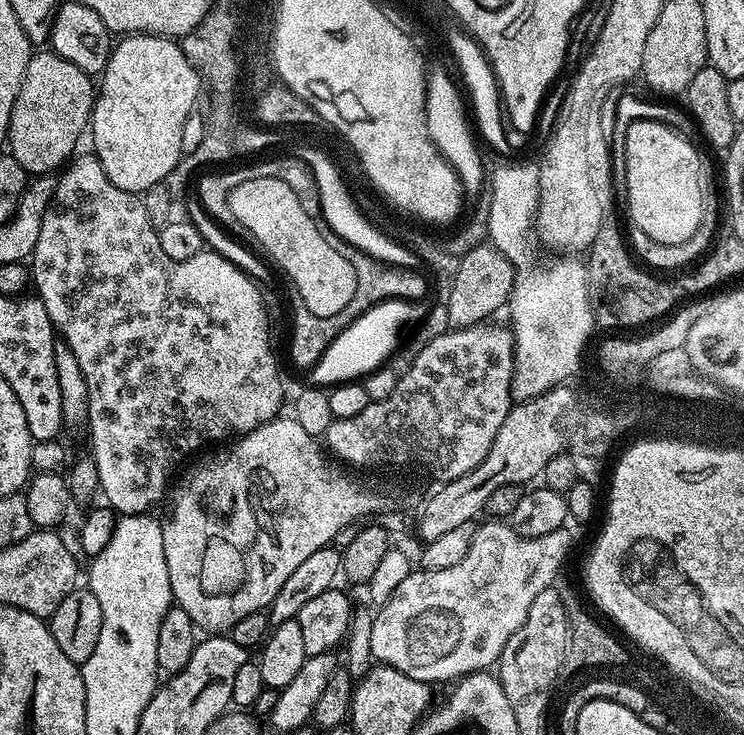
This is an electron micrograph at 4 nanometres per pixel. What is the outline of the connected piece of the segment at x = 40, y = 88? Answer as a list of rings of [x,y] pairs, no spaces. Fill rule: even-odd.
[[[37,51],[26,66],[18,98],[14,98],[7,151],[29,174],[52,174],[63,169],[77,151],[80,135],[85,135],[89,127],[93,103],[94,80],[89,73],[78,70],[74,62],[66,62],[57,52]]]

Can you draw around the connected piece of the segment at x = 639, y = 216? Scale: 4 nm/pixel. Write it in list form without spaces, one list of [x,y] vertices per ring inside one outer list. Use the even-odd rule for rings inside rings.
[[[642,119],[636,120],[626,130],[625,136],[625,158],[626,158],[626,186],[628,187],[628,205],[626,213],[632,221],[631,227],[642,230],[643,233],[650,235],[657,242],[662,243],[680,243],[690,238],[696,230],[698,230],[702,222],[702,186],[700,185],[700,159],[701,153],[696,153],[696,148],[692,145],[693,141],[689,137],[684,136],[682,133],[672,129],[669,124],[656,119]]]

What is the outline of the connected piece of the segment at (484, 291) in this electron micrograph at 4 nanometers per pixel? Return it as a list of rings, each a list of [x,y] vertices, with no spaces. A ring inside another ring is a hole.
[[[488,242],[474,246],[459,259],[446,305],[451,327],[465,328],[495,317],[495,312],[507,305],[516,281],[516,268],[509,256],[502,254]]]

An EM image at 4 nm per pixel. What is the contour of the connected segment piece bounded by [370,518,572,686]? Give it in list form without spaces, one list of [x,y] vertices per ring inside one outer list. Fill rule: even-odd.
[[[488,518],[485,521],[481,528],[477,527],[473,531],[470,550],[466,550],[466,558],[462,558],[462,562],[458,562],[455,566],[446,566],[446,570],[413,570],[406,578],[406,582],[402,582],[402,586],[394,590],[392,597],[385,604],[379,605],[378,611],[373,615],[373,634],[370,636],[373,661],[389,664],[394,670],[402,670],[402,674],[433,686],[439,685],[439,680],[452,682],[472,672],[491,669],[499,661],[506,642],[510,642],[510,634],[514,634],[514,630],[518,630],[526,622],[526,614],[530,614],[530,602],[534,602],[534,598],[538,598],[542,590],[553,587],[555,580],[552,579],[559,574],[560,567],[563,566],[564,559],[567,558],[568,551],[572,548],[572,536],[568,533],[567,527],[554,530],[546,536],[520,536],[511,523],[503,519]]]

